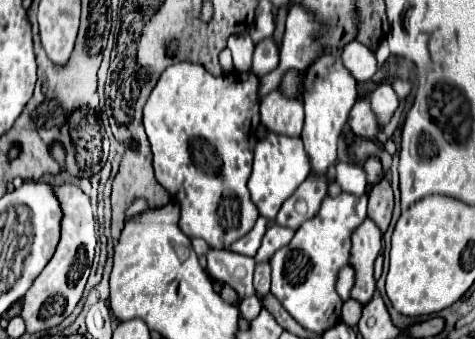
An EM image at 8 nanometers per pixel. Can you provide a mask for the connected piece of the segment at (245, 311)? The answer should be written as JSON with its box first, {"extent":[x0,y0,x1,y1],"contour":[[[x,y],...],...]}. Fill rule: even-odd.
{"extent":[240,295,262,319],"contour":[[[252,295],[252,297],[246,297],[246,299],[242,299],[240,301],[240,315],[244,317],[244,319],[254,319],[258,313],[260,313],[260,309],[262,309],[262,303],[260,303],[260,299],[256,297],[256,295]]]}

